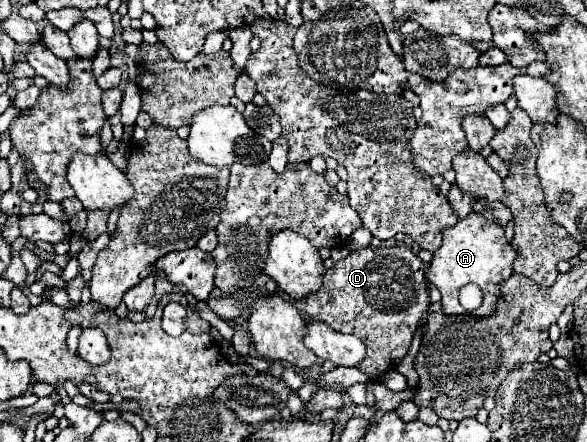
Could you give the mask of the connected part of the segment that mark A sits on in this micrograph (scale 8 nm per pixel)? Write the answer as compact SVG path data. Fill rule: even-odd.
M469 213L465 219L459 219L457 225L447 227L443 235L443 245L433 253L431 271L427 279L441 291L441 305L445 313L467 313L485 317L495 311L497 299L501 297L499 285L513 275L513 261L517 259L517 249L511 241L505 239L505 227L487 219L481 213ZM467 283L475 283L483 289L483 305L473 311L467 311L459 303L459 289Z

